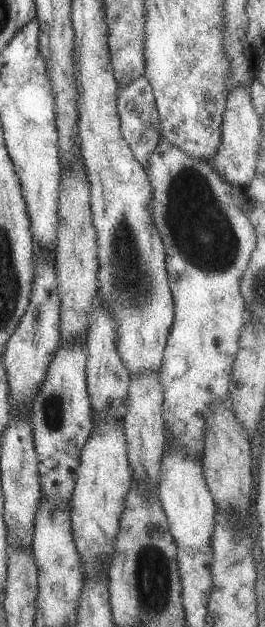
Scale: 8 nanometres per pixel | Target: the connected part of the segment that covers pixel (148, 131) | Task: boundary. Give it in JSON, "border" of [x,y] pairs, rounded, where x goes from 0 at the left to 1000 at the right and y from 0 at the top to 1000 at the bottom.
{"border":[[[536,120],[491,129],[479,136],[445,142],[438,155],[438,175],[453,193],[460,220],[502,242],[506,252],[536,263],[540,270],[558,265],[558,254],[604,223],[596,211],[596,180],[581,163],[570,137]]]}

